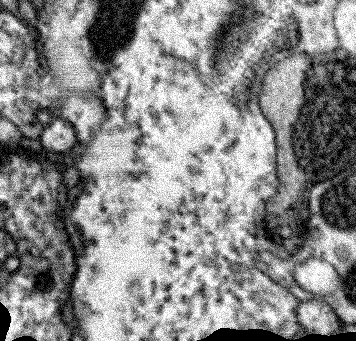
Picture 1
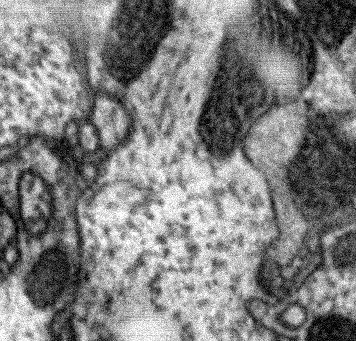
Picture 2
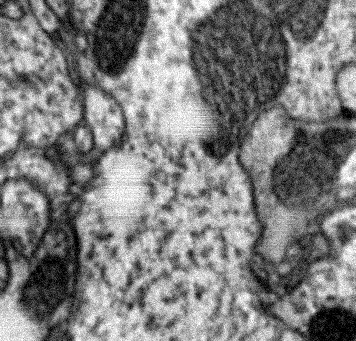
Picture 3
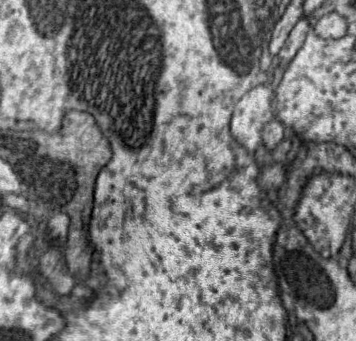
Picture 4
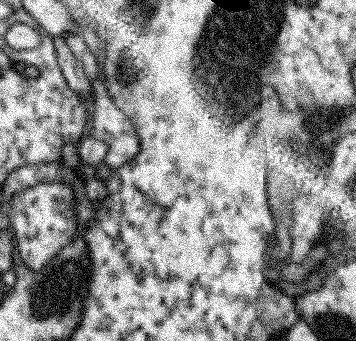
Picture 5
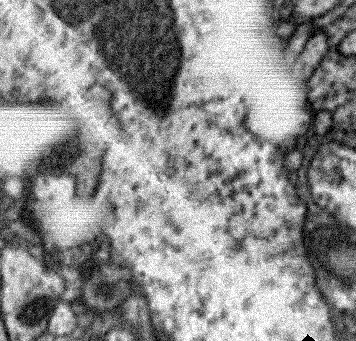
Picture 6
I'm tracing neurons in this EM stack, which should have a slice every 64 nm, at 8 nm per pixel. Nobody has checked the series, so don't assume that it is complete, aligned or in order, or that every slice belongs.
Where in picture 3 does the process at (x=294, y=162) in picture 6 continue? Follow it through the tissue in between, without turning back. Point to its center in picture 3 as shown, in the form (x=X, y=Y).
(x=81, y=174)

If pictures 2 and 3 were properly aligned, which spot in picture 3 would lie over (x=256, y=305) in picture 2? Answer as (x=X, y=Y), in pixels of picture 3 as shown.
(x=257, y=301)

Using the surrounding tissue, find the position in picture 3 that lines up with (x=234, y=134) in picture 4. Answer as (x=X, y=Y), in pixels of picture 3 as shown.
(x=122, y=134)

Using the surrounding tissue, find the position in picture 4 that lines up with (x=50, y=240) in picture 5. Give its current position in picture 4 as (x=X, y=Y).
(x=315, y=224)

